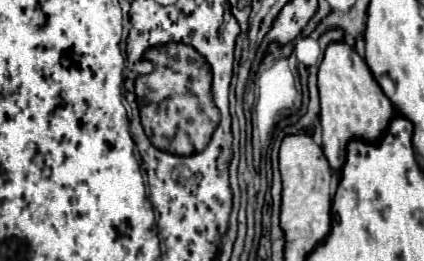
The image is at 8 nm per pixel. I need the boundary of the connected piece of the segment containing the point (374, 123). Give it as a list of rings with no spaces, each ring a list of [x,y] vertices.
[[[330,42],[324,60],[318,68],[320,90],[320,122],[322,122],[322,148],[334,172],[340,172],[342,160],[346,160],[346,140],[362,136],[362,140],[378,140],[394,116],[390,98],[382,92],[374,80],[366,60],[348,42]]]

